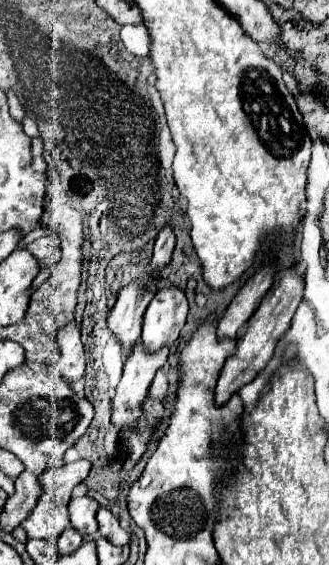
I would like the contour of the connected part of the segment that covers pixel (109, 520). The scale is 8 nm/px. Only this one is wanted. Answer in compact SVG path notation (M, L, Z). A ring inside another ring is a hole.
M99 509L97 511L97 521L99 521L99 533L111 541L113 545L127 545L129 543L129 535L127 531L121 527L119 519L109 511L109 509Z

